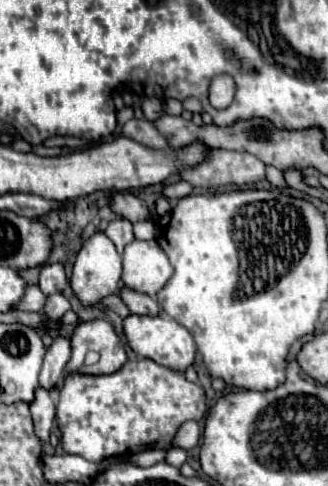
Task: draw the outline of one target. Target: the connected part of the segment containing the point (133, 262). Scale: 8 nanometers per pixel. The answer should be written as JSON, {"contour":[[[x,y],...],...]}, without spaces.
{"contour":[[[134,239],[132,243],[128,243],[124,249],[122,265],[124,285],[132,291],[146,293],[150,297],[156,297],[158,291],[166,287],[168,279],[174,273],[168,255],[162,251],[156,239],[150,241]]]}

